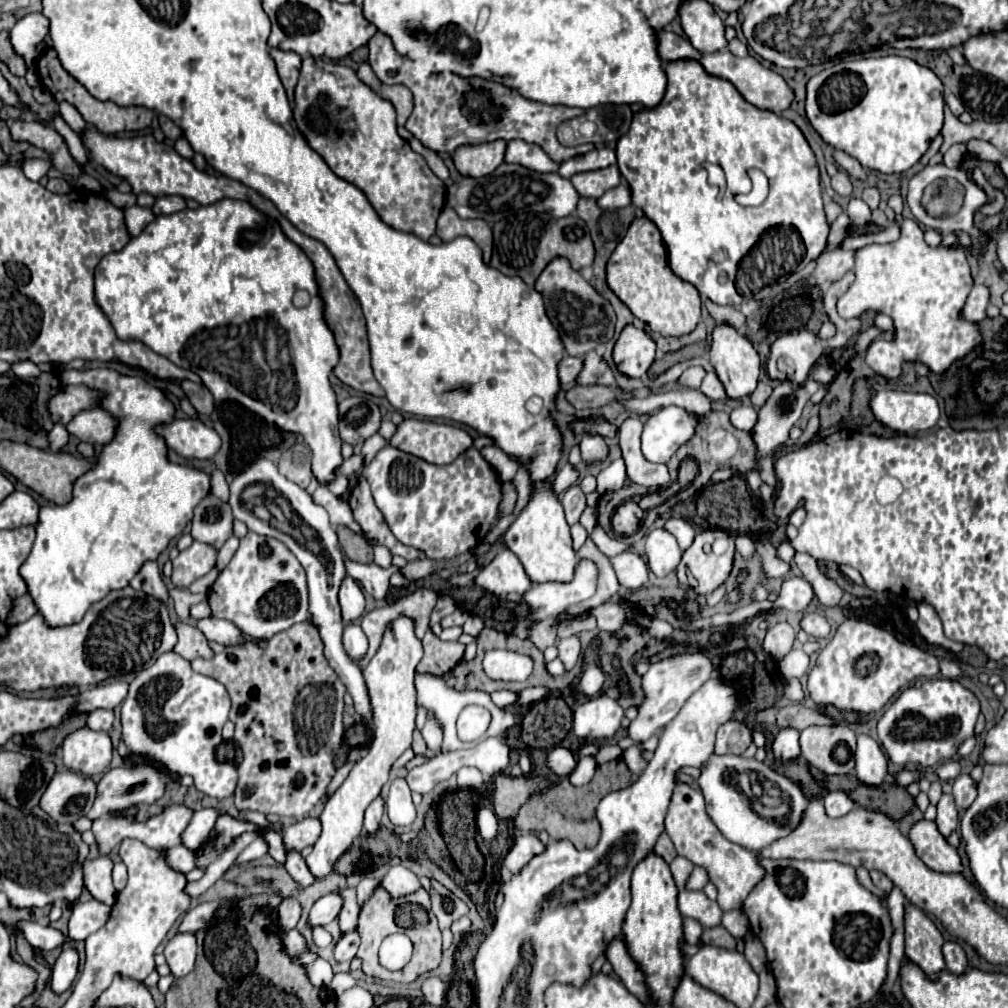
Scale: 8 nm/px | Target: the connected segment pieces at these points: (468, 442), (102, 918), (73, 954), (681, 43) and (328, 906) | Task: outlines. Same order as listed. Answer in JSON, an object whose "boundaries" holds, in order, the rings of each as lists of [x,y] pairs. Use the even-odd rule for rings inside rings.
{"boundaries":[[[[406,419],[398,425],[390,445],[434,465],[448,465],[472,447],[472,437],[454,425]]],[[[96,899],[76,903],[68,925],[68,935],[74,941],[84,941],[90,933],[98,931],[106,923],[106,919],[110,919],[110,907],[106,907],[104,903],[98,903]]],[[[70,947],[70,949],[64,949],[60,953],[60,957],[56,959],[56,963],[52,967],[52,989],[54,989],[54,993],[62,993],[72,985],[76,973],[78,973],[78,963],[80,963],[80,957],[78,957],[76,949]]],[[[658,31],[656,33],[656,51],[662,61],[700,59],[700,53],[690,45],[690,41],[684,37],[678,37],[672,31]]],[[[328,893],[320,897],[310,911],[310,925],[318,927],[318,925],[330,923],[332,919],[338,917],[338,913],[342,911],[342,905],[344,905],[344,899],[340,893]]]]}

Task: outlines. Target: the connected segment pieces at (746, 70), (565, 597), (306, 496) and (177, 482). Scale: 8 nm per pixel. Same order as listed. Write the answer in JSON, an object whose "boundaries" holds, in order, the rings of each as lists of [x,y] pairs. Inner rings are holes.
{"boundaries":[[[[728,49],[726,51],[718,51],[718,53],[708,53],[707,55],[702,55],[700,63],[704,65],[704,69],[710,73],[710,75],[716,75],[716,77],[724,77],[728,79],[740,93],[742,97],[752,103],[754,107],[758,109],[764,109],[764,111],[772,111],[772,113],[782,113],[786,111],[792,101],[794,101],[794,89],[784,81],[782,75],[778,75],[776,71],[764,67],[760,61],[756,61],[754,57],[734,57]]],[[[580,561],[578,567],[576,567],[576,575],[574,575],[574,581],[570,583],[540,583],[540,585],[532,585],[526,593],[524,593],[524,599],[530,607],[530,613],[526,615],[526,623],[528,623],[528,639],[534,643],[538,649],[546,649],[550,645],[554,645],[557,639],[557,619],[558,615],[570,607],[570,605],[576,605],[580,601],[586,601],[590,599],[594,593],[596,593],[596,577],[598,577],[598,571],[596,571],[596,565],[592,561]]],[[[258,459],[256,463],[252,463],[246,471],[242,471],[238,477],[234,477],[234,481],[230,483],[230,507],[232,507],[232,513],[234,513],[234,519],[240,519],[242,523],[246,523],[246,527],[258,535],[266,535],[266,537],[274,537],[274,539],[280,539],[296,557],[298,561],[302,563],[304,571],[308,573],[308,589],[310,589],[310,623],[318,629],[320,633],[320,639],[324,643],[324,655],[326,655],[326,661],[330,663],[330,667],[336,671],[336,675],[340,677],[340,681],[346,685],[348,693],[352,695],[354,699],[354,709],[356,713],[370,725],[372,723],[372,705],[370,705],[370,695],[368,695],[368,689],[366,689],[366,683],[364,683],[364,677],[362,677],[362,671],[356,663],[350,661],[350,657],[346,655],[344,647],[342,647],[342,631],[344,631],[344,621],[342,621],[342,613],[340,613],[340,605],[338,605],[338,589],[344,581],[344,577],[348,575],[346,573],[346,567],[344,567],[344,553],[338,545],[338,537],[336,537],[336,531],[334,527],[330,525],[330,519],[328,519],[328,513],[322,505],[314,503],[312,495],[298,487],[296,483],[288,481],[284,475],[280,475],[278,467],[268,461],[268,459]],[[254,483],[264,483],[264,485],[272,485],[276,491],[280,491],[292,511],[312,529],[312,533],[302,533],[304,535],[304,541],[296,541],[292,535],[288,533],[282,533],[278,529],[274,529],[270,523],[262,523],[262,519],[258,519],[252,511],[248,511],[242,503],[242,491],[248,487],[248,485],[254,485]]],[[[84,369],[62,371],[63,385],[86,385],[102,395],[98,407],[116,419],[116,433],[110,443],[102,447],[98,461],[80,479],[96,479],[96,485],[78,483],[72,491],[72,501],[66,505],[48,505],[40,509],[36,525],[36,541],[28,559],[20,565],[20,575],[26,581],[28,595],[34,599],[38,613],[48,627],[64,627],[78,623],[88,607],[104,599],[110,591],[124,589],[146,561],[158,559],[168,543],[178,537],[192,521],[194,507],[210,491],[210,475],[186,465],[174,465],[166,457],[166,441],[156,433],[158,425],[174,419],[174,405],[166,395],[142,377],[120,375],[114,369]]]]}

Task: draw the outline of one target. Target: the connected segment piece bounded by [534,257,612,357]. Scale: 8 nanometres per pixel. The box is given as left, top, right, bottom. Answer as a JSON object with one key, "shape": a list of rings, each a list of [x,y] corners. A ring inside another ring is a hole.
{"shape":[[[556,257],[554,261],[548,263],[548,267],[540,273],[540,277],[534,283],[534,289],[542,293],[544,297],[544,307],[546,313],[560,331],[564,349],[568,355],[582,357],[586,351],[594,351],[596,345],[604,337],[610,337],[610,315],[606,313],[608,301],[594,291],[594,287],[584,281],[584,277],[570,267],[570,261],[564,257]]]}

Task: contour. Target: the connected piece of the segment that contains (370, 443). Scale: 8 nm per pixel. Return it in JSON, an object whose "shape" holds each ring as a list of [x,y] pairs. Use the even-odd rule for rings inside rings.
{"shape":[[[376,433],[376,435],[372,435],[370,439],[366,439],[364,441],[364,445],[362,445],[362,457],[364,457],[364,467],[370,463],[370,459],[382,449],[386,445],[386,439],[380,435],[380,433]]]}

